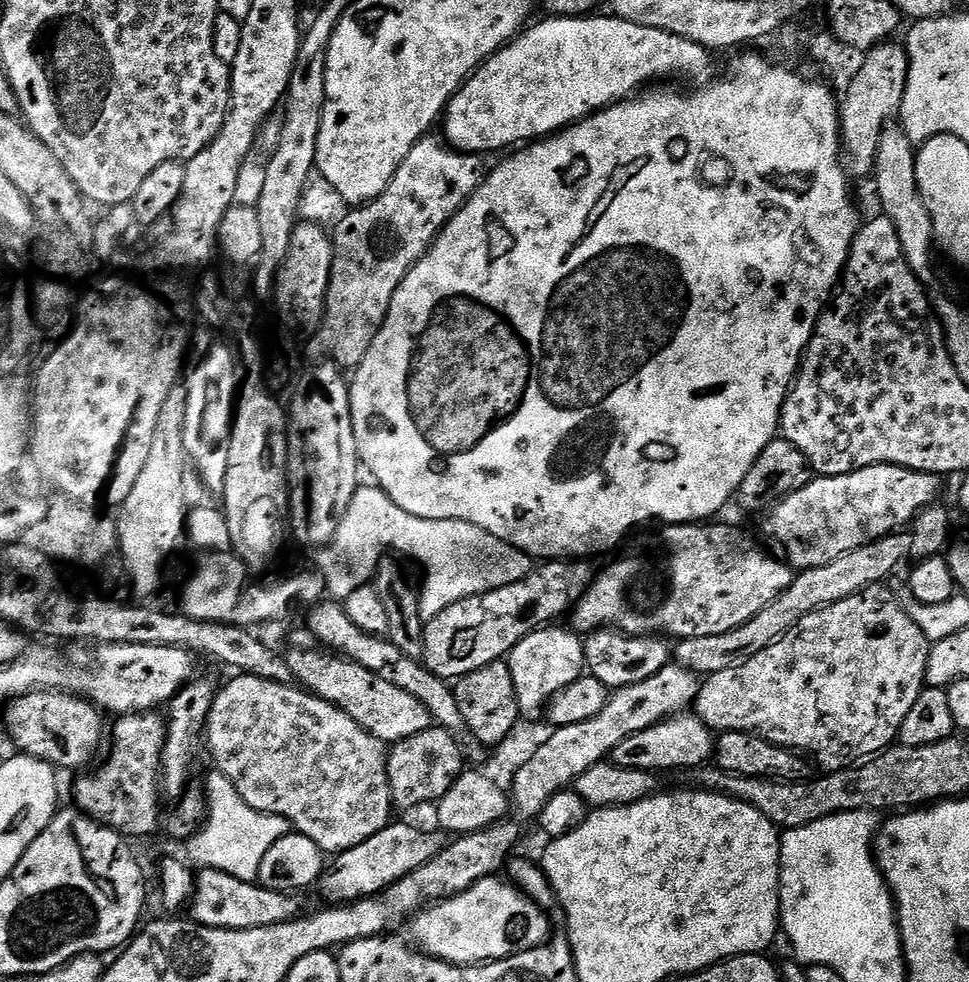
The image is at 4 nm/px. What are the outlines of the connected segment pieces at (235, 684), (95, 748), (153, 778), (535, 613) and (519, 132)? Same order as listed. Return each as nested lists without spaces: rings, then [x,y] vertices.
[[[240,674],[235,678],[237,680],[230,681],[221,692],[219,689],[215,693],[212,701],[212,713],[208,716],[206,748],[207,751],[209,748],[216,755],[215,767],[227,780],[232,781],[232,784],[238,790],[238,794],[242,794],[242,798],[251,808],[271,816],[286,818],[295,831],[300,832],[306,838],[310,838],[310,842],[317,844],[325,854],[349,852],[350,849],[362,842],[374,838],[374,834],[378,834],[390,823],[393,819],[392,812],[394,813],[392,791],[388,781],[388,758],[390,752],[381,740],[376,738],[374,734],[364,730],[362,726],[358,726],[358,722],[354,722],[354,718],[350,714],[346,714],[338,706],[326,702],[321,696],[317,696],[311,691],[301,690],[302,692],[299,692],[296,686],[292,684],[279,684],[278,682],[270,682],[247,674]]]
[[[42,690],[13,700],[4,712],[4,724],[17,744],[19,751],[26,756],[45,760],[57,770],[69,768],[76,774],[92,764],[92,759],[106,744],[106,728],[99,708],[95,704],[58,690]]]
[[[138,714],[134,717],[121,717],[115,721],[116,729],[111,729],[110,732],[110,748],[112,744],[112,750],[114,756],[99,770],[96,778],[81,777],[80,781],[76,784],[76,801],[74,801],[75,807],[79,811],[83,812],[89,820],[95,820],[98,824],[105,824],[108,828],[114,829],[115,832],[119,832],[121,836],[125,838],[133,838],[132,836],[152,836],[156,832],[156,826],[158,824],[158,804],[156,802],[156,792],[158,796],[158,785],[160,782],[160,767],[164,759],[164,745],[168,739],[168,730],[163,719],[159,720],[156,714]]]
[[[556,558],[541,564],[544,565],[541,568],[539,565],[522,582],[514,582],[510,586],[502,586],[498,590],[490,590],[486,594],[478,594],[474,598],[466,598],[439,609],[435,613],[436,617],[432,621],[429,619],[424,626],[424,667],[429,668],[438,678],[455,682],[474,670],[482,670],[482,666],[492,664],[495,660],[504,660],[514,650],[514,646],[522,642],[522,638],[559,621],[556,620],[559,616],[567,617],[592,585],[594,571],[588,565],[591,563],[580,558]]]
[[[556,14],[553,15],[553,20],[544,20],[541,24],[533,23],[525,27],[515,40],[497,50],[485,64],[480,65],[453,94],[448,107],[442,113],[443,139],[457,152],[503,153],[505,150],[554,136],[571,124],[593,116],[595,112],[603,112],[612,104],[629,99],[645,86],[651,85],[648,83],[655,76],[676,76],[681,72],[684,76],[693,76],[700,80],[696,82],[704,82],[713,75],[713,53],[709,49],[686,38],[678,38],[678,34],[670,34],[666,30],[634,26],[634,22],[620,20],[611,14],[600,15],[589,14],[577,18]]]

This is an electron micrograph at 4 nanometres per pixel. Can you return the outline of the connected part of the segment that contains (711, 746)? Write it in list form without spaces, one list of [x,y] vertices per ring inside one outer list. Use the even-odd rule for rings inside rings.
[[[677,714],[665,720],[664,723],[642,730],[631,736],[626,742],[619,744],[610,760],[611,763],[622,766],[626,770],[646,770],[663,774],[663,772],[672,772],[675,768],[703,769],[707,765],[704,763],[713,759],[715,750],[714,733],[700,721],[699,716]]]

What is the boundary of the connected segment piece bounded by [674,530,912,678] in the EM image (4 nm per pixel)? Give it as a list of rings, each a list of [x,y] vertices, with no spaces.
[[[897,530],[888,536],[878,538],[866,546],[853,552],[842,554],[834,562],[817,568],[805,568],[797,575],[795,582],[766,610],[754,614],[750,622],[738,626],[734,630],[726,630],[726,634],[710,634],[706,638],[686,638],[680,640],[674,648],[675,663],[686,670],[707,678],[722,670],[730,670],[750,662],[754,654],[762,654],[774,642],[778,642],[795,624],[802,622],[811,612],[830,606],[834,602],[842,602],[842,598],[857,596],[867,588],[874,588],[885,583],[887,576],[892,576],[904,564],[904,559],[912,556],[912,538],[907,531]]]

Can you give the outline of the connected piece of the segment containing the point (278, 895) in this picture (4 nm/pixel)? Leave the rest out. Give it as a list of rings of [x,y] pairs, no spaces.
[[[213,868],[203,869],[195,877],[194,891],[190,901],[191,919],[207,928],[225,928],[226,930],[246,930],[285,924],[301,915],[297,897],[283,892],[274,892],[260,887],[259,883],[239,880],[225,872]]]

